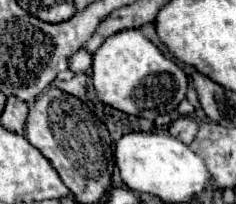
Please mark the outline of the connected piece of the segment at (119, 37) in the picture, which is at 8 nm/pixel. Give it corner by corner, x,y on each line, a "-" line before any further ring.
140,29
120,31
108,37
94,53
92,81
102,103
120,109
128,115
154,119
156,115
170,115
182,99
186,99
188,77
170,61

